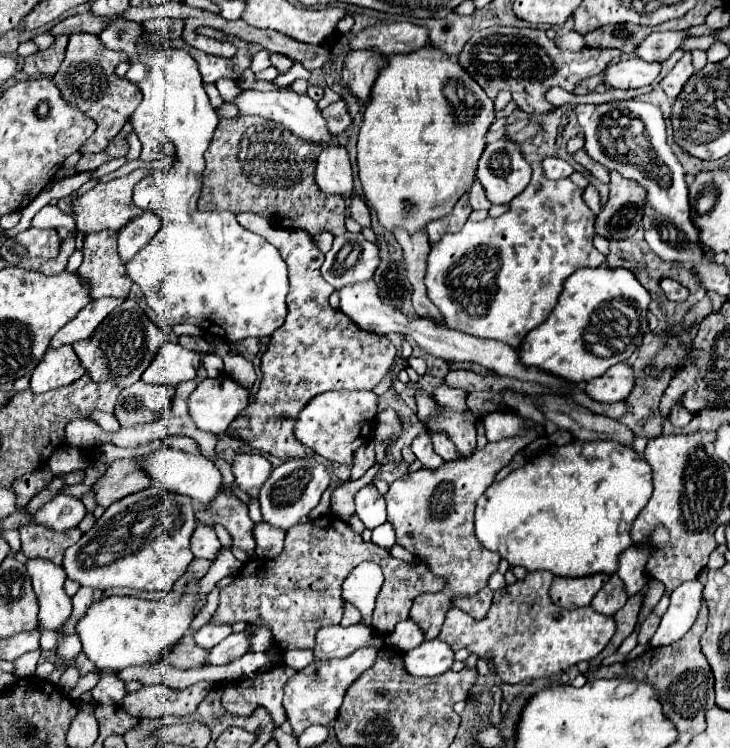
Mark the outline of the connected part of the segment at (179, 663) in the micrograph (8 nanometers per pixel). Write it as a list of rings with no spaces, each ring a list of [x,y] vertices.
[[[189,633],[187,637],[183,637],[183,641],[175,643],[175,649],[167,649],[167,655],[163,653],[163,661],[177,667],[177,669],[203,667],[207,653],[209,653],[207,649],[201,649],[195,645],[193,635]]]

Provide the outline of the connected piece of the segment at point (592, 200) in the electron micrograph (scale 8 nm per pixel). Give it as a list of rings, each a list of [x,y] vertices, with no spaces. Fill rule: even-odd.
[[[589,185],[583,193],[583,201],[587,203],[587,207],[593,211],[593,213],[599,213],[601,211],[601,205],[599,205],[599,193],[593,185]]]

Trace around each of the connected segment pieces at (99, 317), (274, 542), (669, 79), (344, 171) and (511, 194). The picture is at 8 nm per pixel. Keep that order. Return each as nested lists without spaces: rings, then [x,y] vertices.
[[[97,299],[97,301],[91,301],[87,303],[79,313],[77,317],[67,323],[63,329],[59,329],[59,333],[55,333],[55,337],[51,339],[51,345],[53,349],[61,347],[61,345],[73,345],[75,341],[81,341],[81,339],[87,339],[95,327],[121,303],[123,299]]]
[[[266,522],[255,523],[253,537],[256,553],[260,559],[272,559],[280,555],[286,533]]]
[[[685,53],[683,59],[673,67],[673,71],[671,71],[663,81],[661,81],[661,87],[663,87],[665,95],[671,97],[671,99],[675,99],[675,97],[681,93],[683,85],[687,83],[687,79],[689,79],[691,75],[693,75],[691,53]]]
[[[335,145],[321,151],[315,167],[315,183],[323,193],[349,195],[353,191],[353,169],[347,149]]]
[[[503,137],[485,147],[479,159],[477,179],[493,205],[505,205],[529,185],[531,167],[523,159],[517,143]]]

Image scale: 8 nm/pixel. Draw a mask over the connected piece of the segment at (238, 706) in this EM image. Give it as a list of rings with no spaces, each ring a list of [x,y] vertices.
[[[233,683],[221,689],[221,703],[233,715],[249,717],[257,707],[267,709],[275,727],[279,727],[287,717],[281,705],[285,685],[273,683]]]

